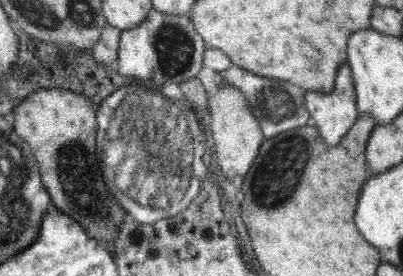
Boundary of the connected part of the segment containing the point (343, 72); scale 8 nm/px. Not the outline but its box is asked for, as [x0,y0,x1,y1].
[304,64,359,146]

